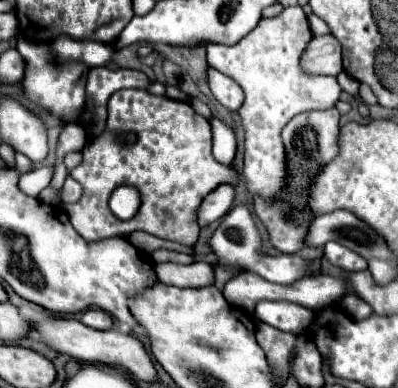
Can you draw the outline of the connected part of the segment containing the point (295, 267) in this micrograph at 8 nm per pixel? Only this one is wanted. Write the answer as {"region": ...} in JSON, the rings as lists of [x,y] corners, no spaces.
{"region":[[[235,205],[221,221],[221,225],[215,229],[213,237],[209,239],[209,249],[215,253],[219,265],[227,267],[227,269],[241,269],[241,271],[249,271],[255,273],[271,283],[277,285],[291,285],[303,277],[311,277],[315,275],[311,271],[311,261],[299,257],[299,255],[267,255],[263,251],[263,241],[261,241],[261,233],[249,213],[249,209],[245,205]]]}

